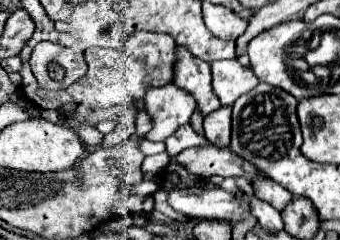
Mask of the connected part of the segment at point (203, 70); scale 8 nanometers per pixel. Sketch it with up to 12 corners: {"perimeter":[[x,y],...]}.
{"perimeter":[[175,45],[173,81],[193,95],[203,115],[221,103],[209,65]]}

